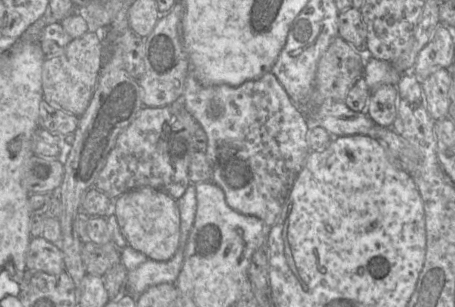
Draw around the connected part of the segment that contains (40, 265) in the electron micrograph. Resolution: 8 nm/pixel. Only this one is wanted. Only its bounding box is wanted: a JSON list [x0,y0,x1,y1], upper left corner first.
[26,236,66,275]

